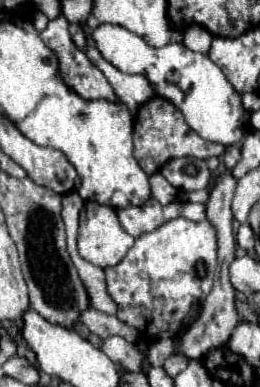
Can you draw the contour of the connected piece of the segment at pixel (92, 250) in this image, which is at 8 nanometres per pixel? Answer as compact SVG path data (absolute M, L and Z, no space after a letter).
M88 202L80 212L78 254L94 266L116 266L132 248L134 238L126 234L116 218L114 208Z

